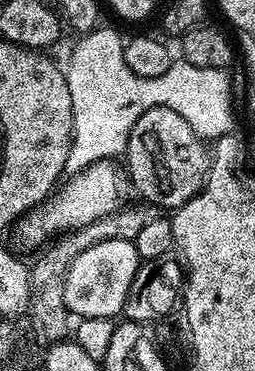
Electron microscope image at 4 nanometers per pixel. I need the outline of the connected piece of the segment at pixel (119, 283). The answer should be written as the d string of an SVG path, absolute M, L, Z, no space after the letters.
M101 240L71 261L67 278L63 281L65 304L72 315L80 319L112 318L123 314L133 276L139 270L141 259L134 242L129 240Z

